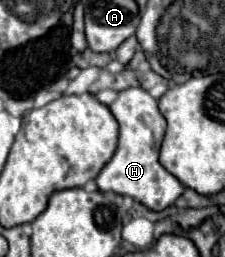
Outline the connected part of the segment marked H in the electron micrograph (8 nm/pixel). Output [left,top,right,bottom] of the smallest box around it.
[97,88,185,210]

